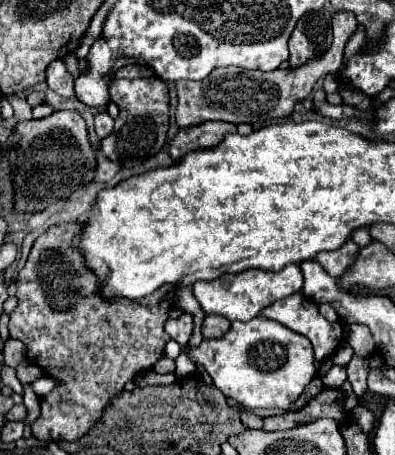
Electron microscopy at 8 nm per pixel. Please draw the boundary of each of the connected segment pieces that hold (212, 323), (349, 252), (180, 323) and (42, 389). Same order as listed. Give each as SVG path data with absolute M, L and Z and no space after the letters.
M205 317L203 319L203 337L213 339L213 337L221 337L229 331L231 321L225 321L225 317Z
M349 239L341 249L319 253L315 259L321 263L321 267L323 267L331 277L339 279L339 277L343 277L345 271L353 265L353 261L357 259L357 253L359 253L359 247Z
M183 313L183 315L177 317L177 319L169 319L167 325L165 325L165 331L167 331L169 337L175 339L181 347L185 347L187 341L189 341L189 337L191 337L191 331L193 331L193 315Z
M41 377L41 379L37 379L31 387L33 387L33 391L35 391L39 397L43 397L45 393L51 393L51 391L57 387L57 379L53 379L53 377Z

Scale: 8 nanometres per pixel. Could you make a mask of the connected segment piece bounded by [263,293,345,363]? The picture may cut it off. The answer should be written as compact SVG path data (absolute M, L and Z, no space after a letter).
M293 293L285 299L275 301L267 309L263 309L263 315L267 319L279 321L299 335L305 335L311 341L319 363L331 357L345 337L345 325L327 321L319 313L317 303L309 301L309 297L305 297L303 293Z

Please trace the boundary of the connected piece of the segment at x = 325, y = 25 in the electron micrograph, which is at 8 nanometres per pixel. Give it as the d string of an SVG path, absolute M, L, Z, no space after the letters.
M313 11L297 21L289 39L291 67L303 65L311 57L321 57L331 45L331 15L329 11Z

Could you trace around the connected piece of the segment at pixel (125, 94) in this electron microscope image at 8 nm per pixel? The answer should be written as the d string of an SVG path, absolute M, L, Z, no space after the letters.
M159 77L147 79L115 79L109 85L109 101L119 107L115 133L101 141L101 149L109 161L121 167L137 167L141 161L157 155L165 143L169 129L169 89Z

